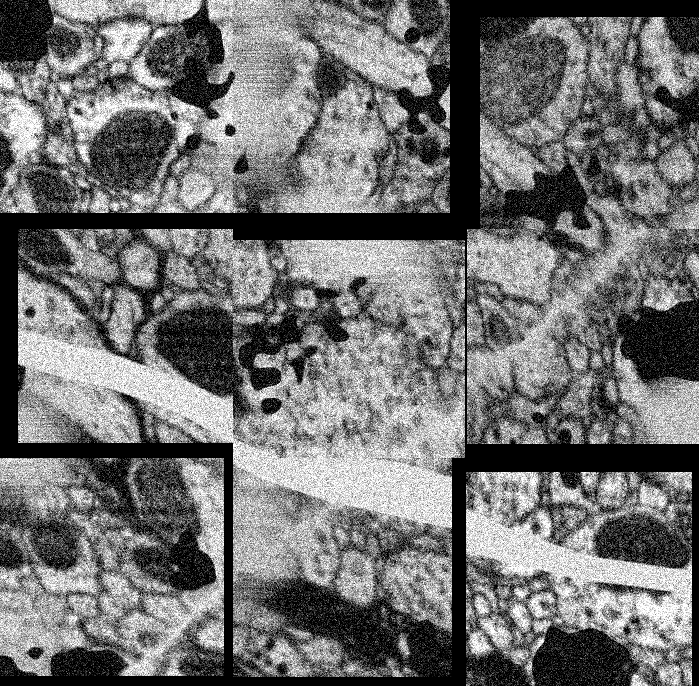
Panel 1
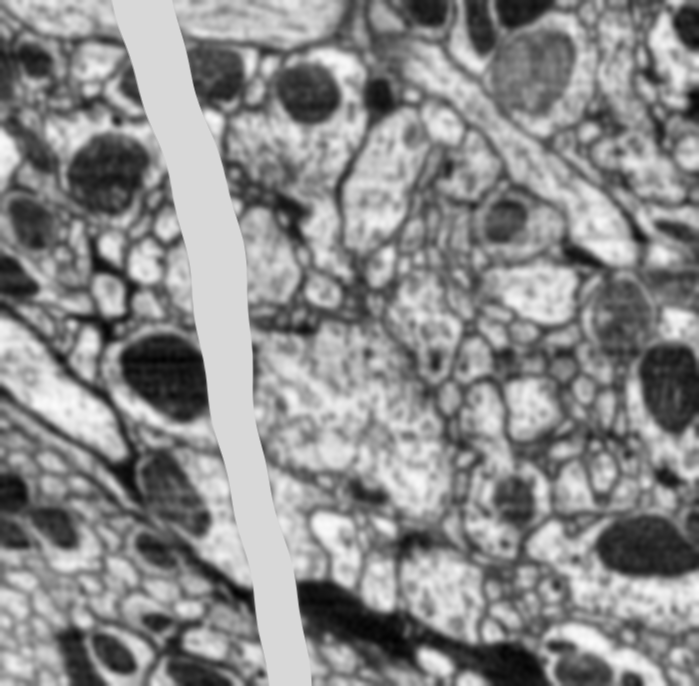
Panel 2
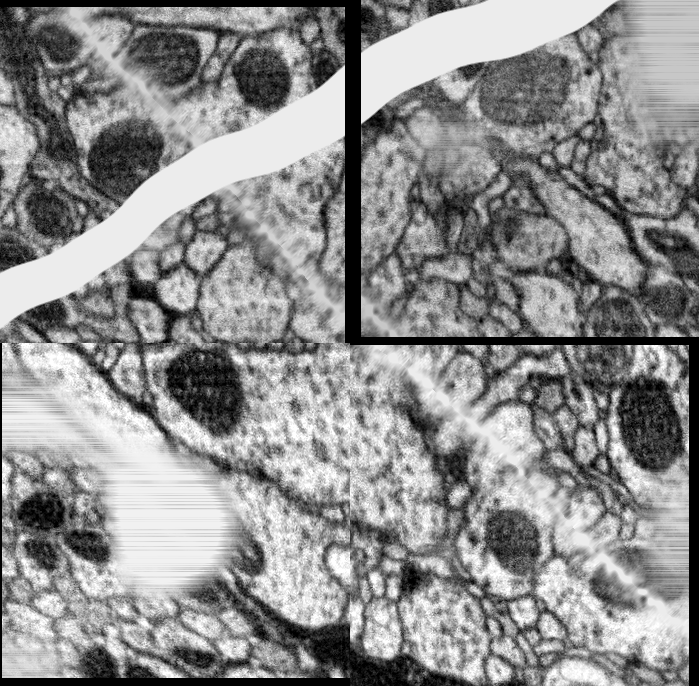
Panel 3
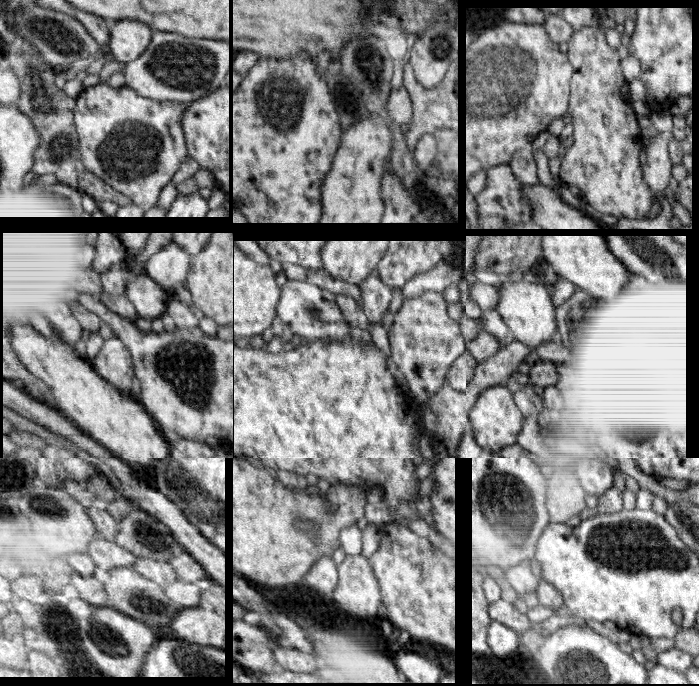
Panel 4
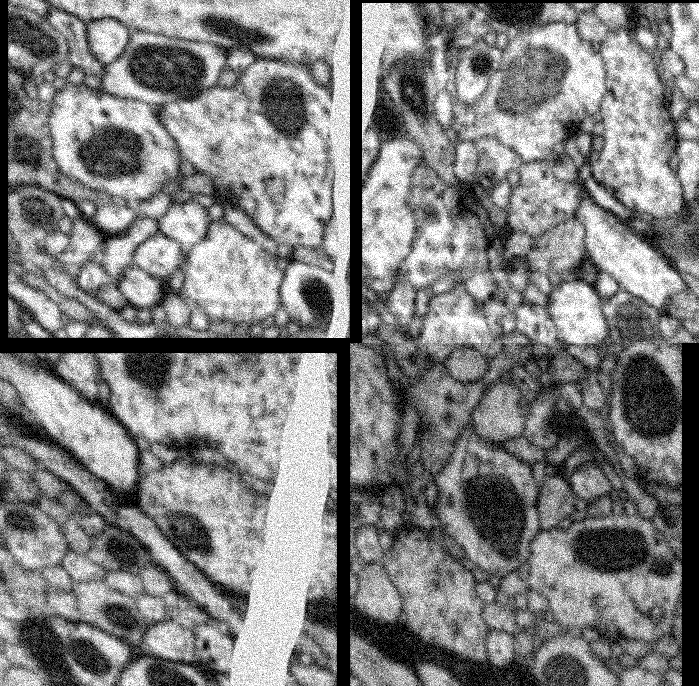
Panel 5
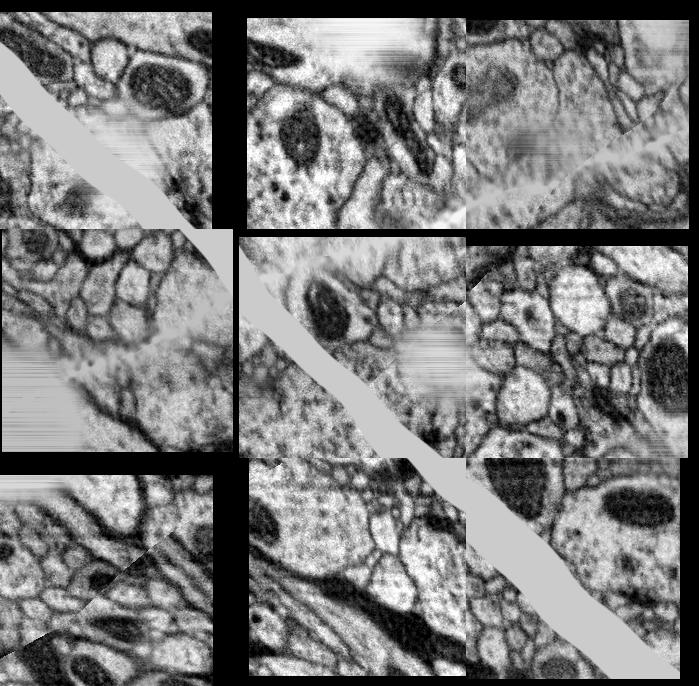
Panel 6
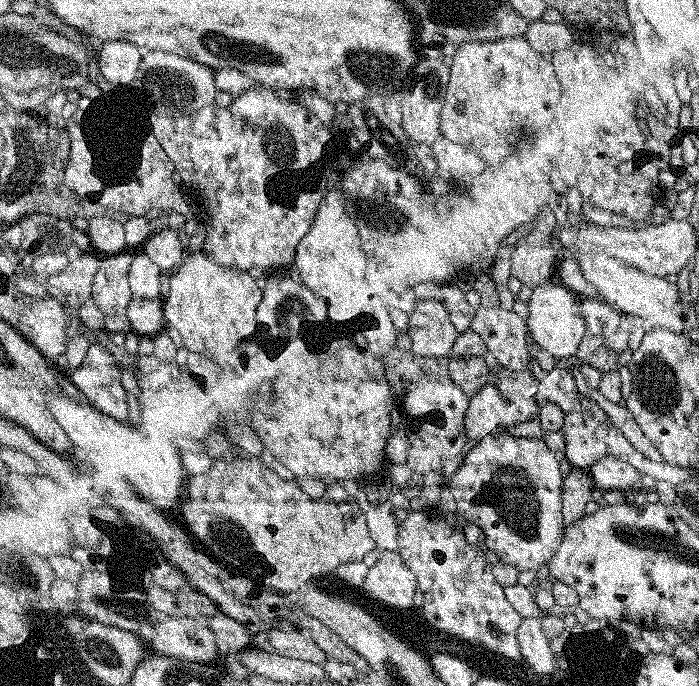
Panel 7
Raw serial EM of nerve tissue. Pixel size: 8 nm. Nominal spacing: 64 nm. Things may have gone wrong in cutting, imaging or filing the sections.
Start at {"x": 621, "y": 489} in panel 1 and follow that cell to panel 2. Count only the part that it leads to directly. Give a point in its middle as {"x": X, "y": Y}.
{"x": 624, "y": 498}

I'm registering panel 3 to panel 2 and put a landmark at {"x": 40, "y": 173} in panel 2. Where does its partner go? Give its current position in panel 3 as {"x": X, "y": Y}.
{"x": 60, "y": 160}

